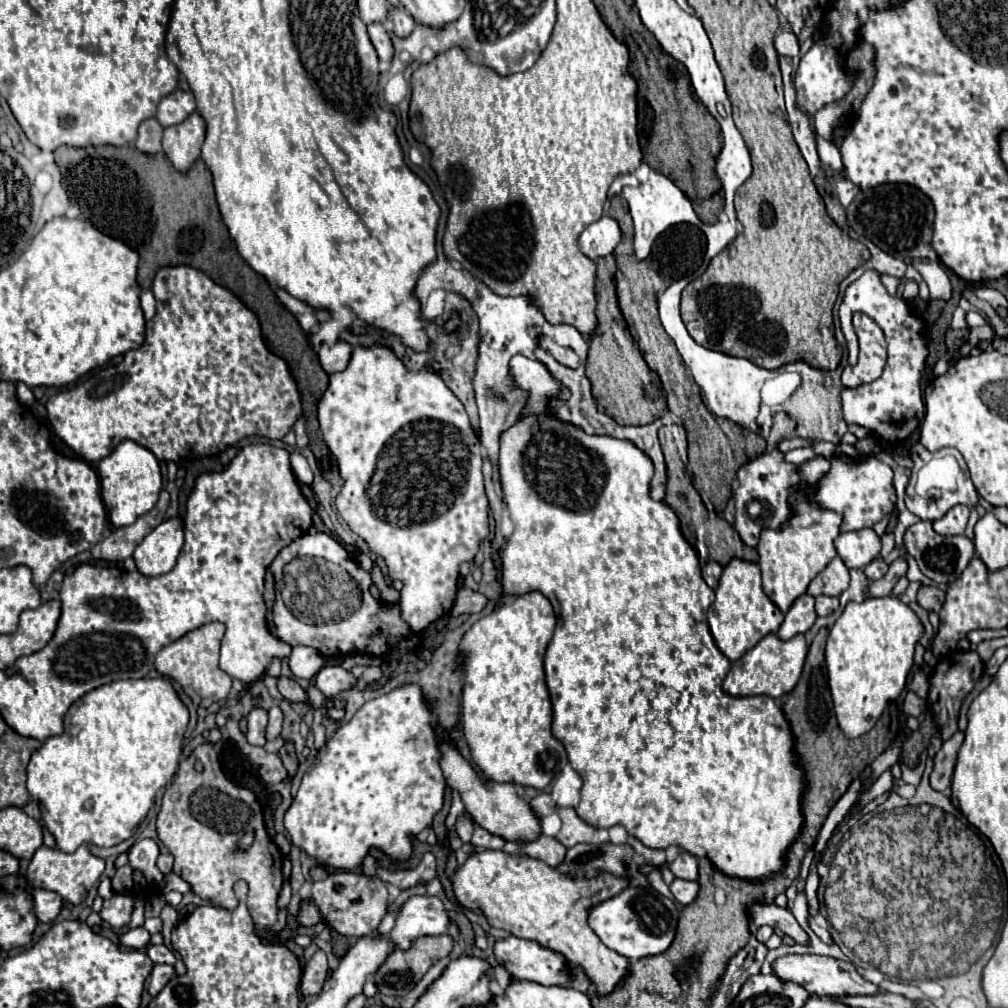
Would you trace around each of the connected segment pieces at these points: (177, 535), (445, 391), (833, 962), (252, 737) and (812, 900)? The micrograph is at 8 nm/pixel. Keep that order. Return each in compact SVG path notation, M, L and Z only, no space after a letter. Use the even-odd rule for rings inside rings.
M172 517L152 529L134 551L136 567L146 577L168 573L184 545L184 521Z
M374 343L370 347L356 345L352 351L352 359L348 367L336 375L330 375L330 385L324 391L320 403L318 403L318 421L322 429L322 437L332 451L332 455L338 461L340 475L344 479L342 491L336 497L336 509L342 515L342 519L350 525L350 529L360 535L370 549L378 555L384 557L388 573L392 579L400 579L404 583L400 591L400 607L402 607L402 617L404 621L412 627L412 631L420 633L424 631L430 623L434 623L438 617L446 615L452 609L454 597L456 597L456 585L458 585L458 569L462 561L472 561L474 555L478 553L480 543L488 537L490 525L488 525L488 499L484 493L484 481L482 481L482 445L476 433L470 427L468 415L462 407L462 403L456 399L456 395L444 385L444 381L438 375L428 375L426 371L410 371L398 357L396 353L380 343Z
M786 955L774 963L774 973L782 981L792 981L802 985L806 991L814 995L874 995L878 987L868 983L852 963L838 961L834 957L820 957L820 955Z
M254 707L248 715L248 743L250 745L264 745L266 743L266 725L268 725L268 711Z
M816 857L812 861L812 867L810 867L810 875L808 875L808 881L806 881L806 897L808 897L808 903L810 903L810 913L812 917L818 913L818 899L816 899L816 889L818 889L818 873L816 873L816 863L820 861L820 857Z

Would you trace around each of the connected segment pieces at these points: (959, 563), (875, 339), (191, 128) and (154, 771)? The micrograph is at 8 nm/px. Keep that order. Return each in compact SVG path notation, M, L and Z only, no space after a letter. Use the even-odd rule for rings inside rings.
M918 521L916 525L908 527L904 535L904 547L906 551L918 561L920 571L932 579L936 585L950 585L954 583L968 567L972 557L976 555L974 543L966 535L954 535L954 537L942 537L932 529L930 521Z
M856 313L852 317L854 331L860 341L860 357L854 367L846 367L842 373L844 387L858 387L860 383L872 383L872 379L878 379L884 371L884 363L888 359L886 351L886 339L884 331L868 319L864 313Z
M196 111L186 121L164 129L164 153L178 171L188 171L200 157L204 135L204 119Z
M166 677L114 681L92 689L72 705L76 709L66 713L64 733L44 741L28 763L28 791L40 805L44 825L64 853L76 851L82 843L112 847L134 835L138 823L154 805L156 791L178 769L184 731L190 721L188 707Z

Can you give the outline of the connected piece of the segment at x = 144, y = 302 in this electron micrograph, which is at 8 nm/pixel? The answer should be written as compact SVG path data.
M142 289L140 305L142 305L142 309L144 309L144 317L146 317L146 319L152 319L152 317L154 317L154 311L156 311L156 301L154 301L154 295L152 295L150 289Z

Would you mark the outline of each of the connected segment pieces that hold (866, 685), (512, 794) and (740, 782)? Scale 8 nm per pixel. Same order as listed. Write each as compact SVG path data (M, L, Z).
M894 595L868 597L862 603L848 603L844 607L828 635L826 667L834 713L846 737L868 733L886 703L902 693L912 669L916 643L922 635L924 627L918 615Z
M442 743L442 769L446 783L452 789L458 789L462 795L462 801L472 815L472 819L492 835L502 837L504 841L522 841L526 843L528 839L536 839L536 835L542 835L542 819L532 813L532 807L526 799L522 799L516 793L516 785L512 783L496 783L496 781L482 781L470 767L470 763L460 755L456 747L450 743Z
M516 355L510 363L512 377L520 389L530 393L530 403L520 421L510 427L500 441L500 481L510 519L514 521L514 533L508 539L506 553L502 553L502 565L506 561L506 567L502 569L502 585L504 591L514 595L536 589L542 591L558 615L556 633L546 649L544 669L554 709L552 733L564 743L564 747L568 743L570 765L580 773L584 781L576 813L592 827L610 829L614 825L624 825L628 835L636 837L650 849L666 849L668 845L676 845L694 857L710 859L714 867L720 867L720 871L724 871L724 875L760 883L760 879L768 879L768 875L776 875L776 871L784 867L784 851L792 847L792 839L800 835L800 823L804 823L804 815L800 815L804 775L800 775L800 763L796 763L796 751L792 751L792 727L788 727L788 719L784 719L784 711L780 711L774 699L764 695L732 697L722 691L722 681L730 669L730 661L716 647L706 621L706 611L714 599L714 591L702 579L698 557L682 537L676 513L666 503L650 499L648 485L654 473L652 461L630 441L586 435L574 425L566 425L556 417L542 415L550 397L568 399L568 391L548 373L540 361Z

